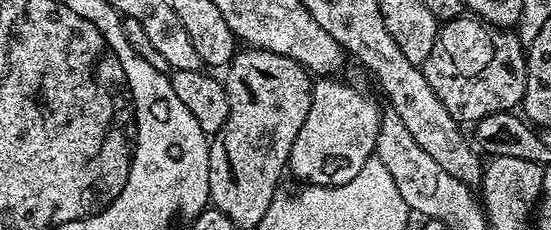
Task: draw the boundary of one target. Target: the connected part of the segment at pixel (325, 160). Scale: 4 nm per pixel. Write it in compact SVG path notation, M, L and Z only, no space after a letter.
M321 79L312 86L313 106L309 108L307 119L295 135L293 146L289 148L288 172L298 177L298 182L310 185L342 185L359 171L363 163L374 156L377 136L381 126L382 110L369 97L364 97L357 89L344 85L337 79Z

